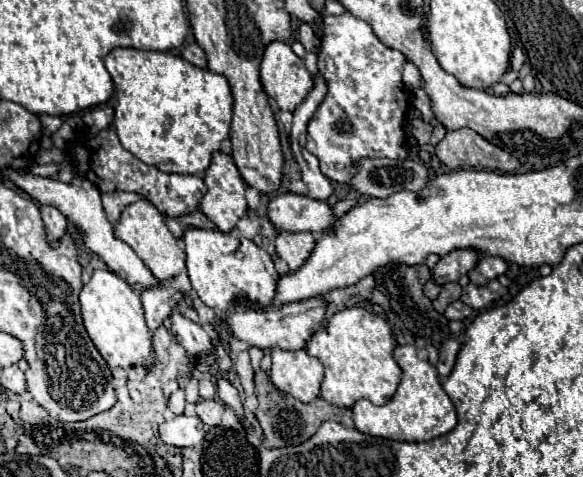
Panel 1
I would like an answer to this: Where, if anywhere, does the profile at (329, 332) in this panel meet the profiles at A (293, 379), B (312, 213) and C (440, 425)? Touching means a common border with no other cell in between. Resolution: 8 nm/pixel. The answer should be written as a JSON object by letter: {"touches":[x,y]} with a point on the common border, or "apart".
{"A":{"touches":[321,365]},"B":"apart","C":{"touches":[395,390]}}

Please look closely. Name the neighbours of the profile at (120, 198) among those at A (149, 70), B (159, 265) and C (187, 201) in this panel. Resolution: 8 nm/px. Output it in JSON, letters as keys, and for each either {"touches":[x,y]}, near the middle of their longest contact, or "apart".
{"A":"apart","B":{"touches":[128,205]},"C":{"touches":[126,191]}}

